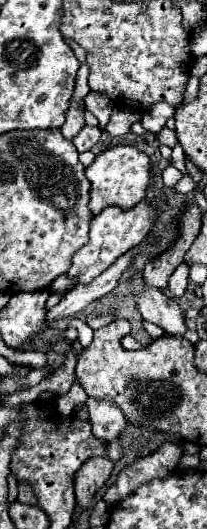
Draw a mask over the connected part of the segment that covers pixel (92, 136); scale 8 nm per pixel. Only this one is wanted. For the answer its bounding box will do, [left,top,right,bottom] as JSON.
[73,126,101,152]

